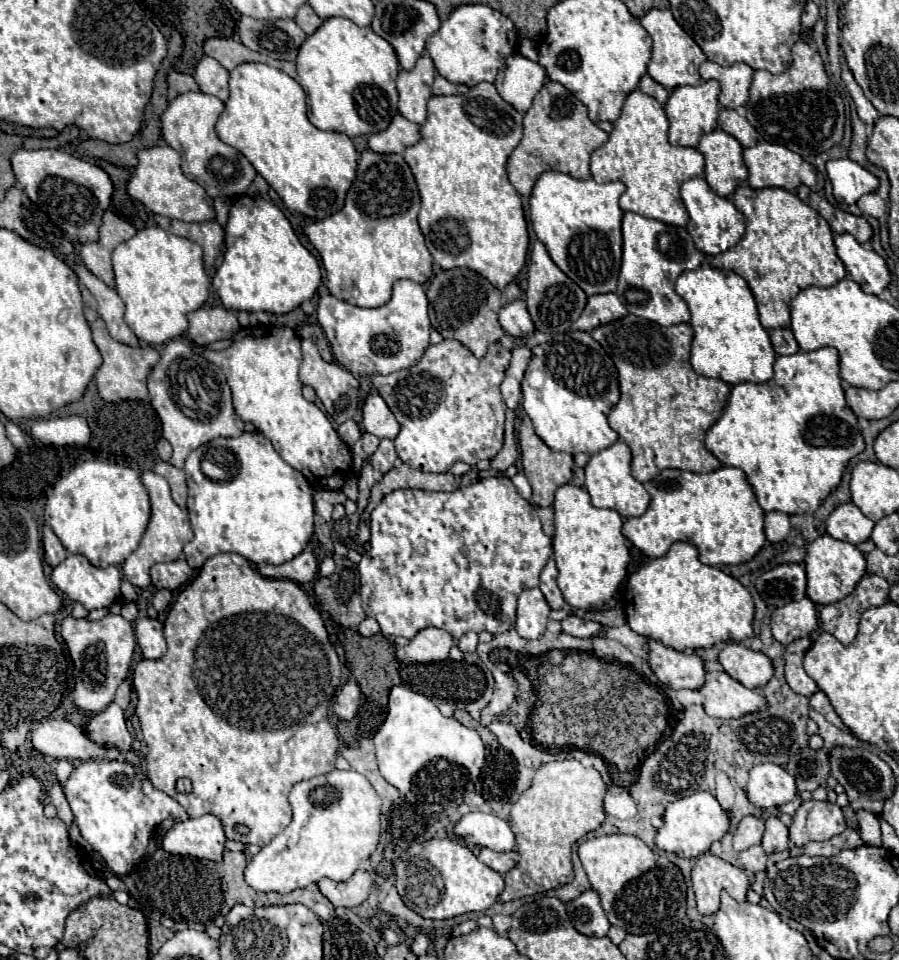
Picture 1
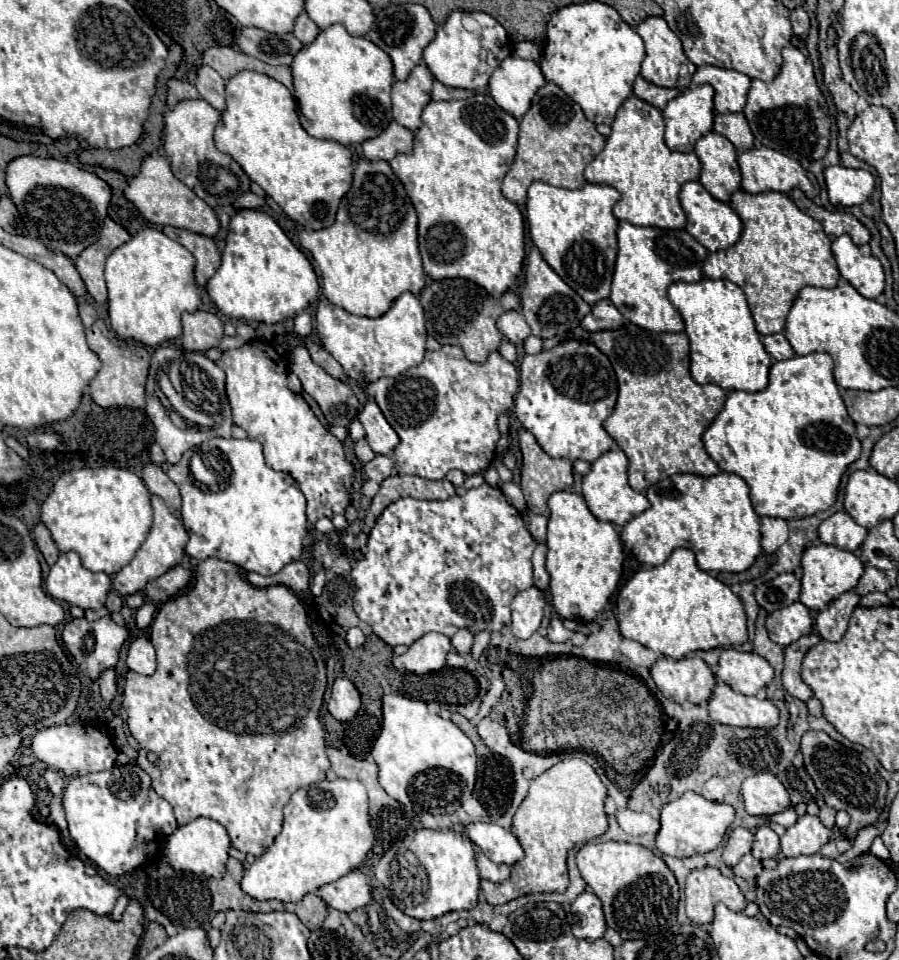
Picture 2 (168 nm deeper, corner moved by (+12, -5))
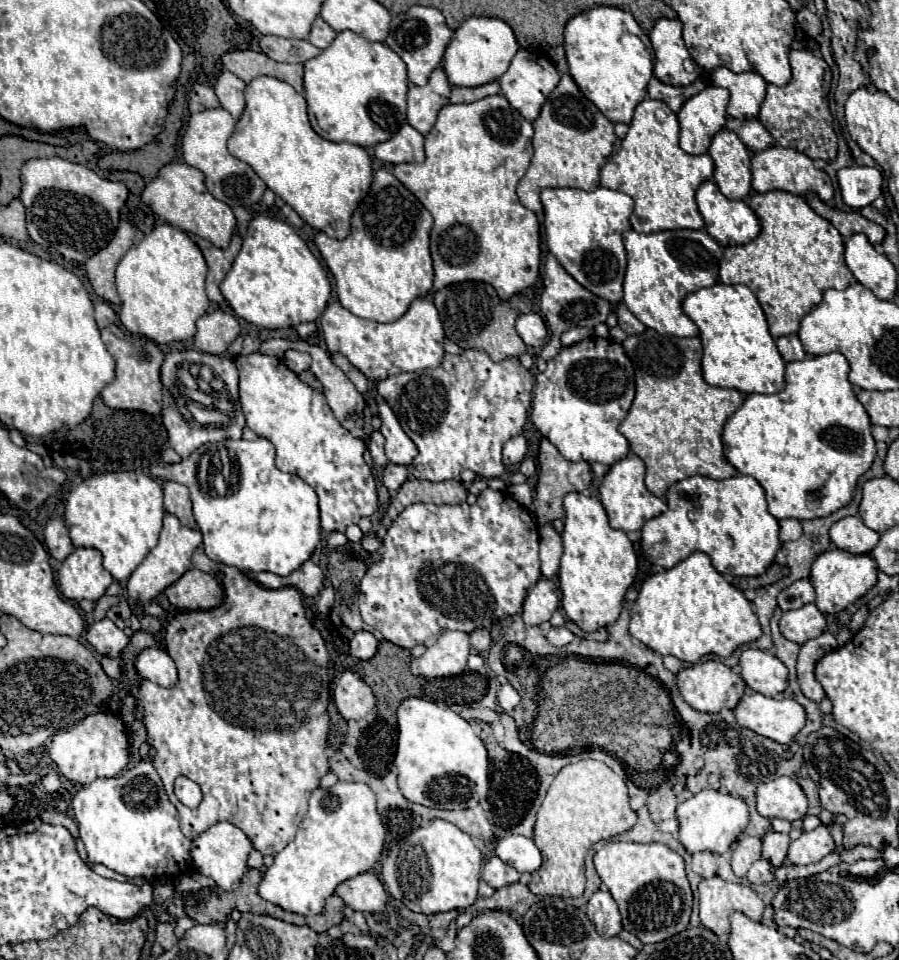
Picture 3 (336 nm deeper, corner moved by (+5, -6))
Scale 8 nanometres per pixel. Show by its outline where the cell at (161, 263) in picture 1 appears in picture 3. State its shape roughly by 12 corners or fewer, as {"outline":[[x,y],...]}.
{"outline":[[171,224],[117,266],[119,320],[157,344],[195,336],[207,264]]}

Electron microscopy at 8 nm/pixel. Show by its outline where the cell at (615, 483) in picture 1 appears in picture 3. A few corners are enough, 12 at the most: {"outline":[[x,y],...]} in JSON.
{"outline":[[627,454],[599,492],[611,528],[641,530],[667,510],[645,486],[645,464]]}

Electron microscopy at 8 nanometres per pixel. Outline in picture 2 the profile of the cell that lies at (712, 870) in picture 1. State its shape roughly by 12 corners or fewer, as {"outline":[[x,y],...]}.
{"outline":[[716,867],[686,877],[686,915],[710,923],[714,905],[744,911],[734,879]]}

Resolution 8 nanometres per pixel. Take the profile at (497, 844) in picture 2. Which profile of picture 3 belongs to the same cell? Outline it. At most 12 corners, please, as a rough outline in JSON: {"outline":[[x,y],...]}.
{"outline":[[531,838],[497,840],[497,856],[517,872],[535,872],[541,852]]}

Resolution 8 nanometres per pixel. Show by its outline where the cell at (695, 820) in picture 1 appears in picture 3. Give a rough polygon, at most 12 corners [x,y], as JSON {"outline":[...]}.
{"outline":[[701,790],[677,806],[687,852],[727,852],[749,824],[743,798]]}

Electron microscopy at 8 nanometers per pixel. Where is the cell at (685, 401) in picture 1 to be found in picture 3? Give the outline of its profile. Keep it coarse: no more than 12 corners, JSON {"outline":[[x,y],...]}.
{"outline":[[627,336],[637,394],[619,430],[663,498],[738,475],[721,432],[743,404],[709,386],[701,340]]}

